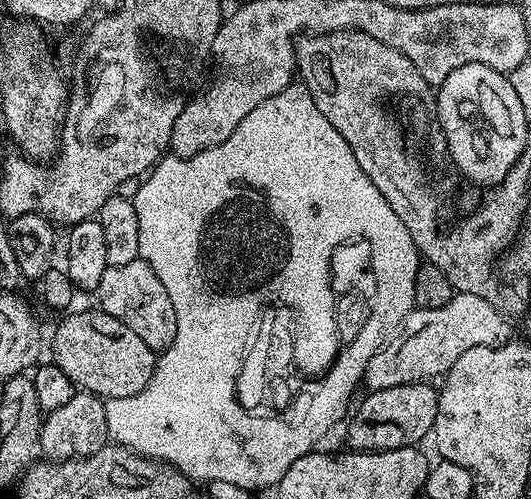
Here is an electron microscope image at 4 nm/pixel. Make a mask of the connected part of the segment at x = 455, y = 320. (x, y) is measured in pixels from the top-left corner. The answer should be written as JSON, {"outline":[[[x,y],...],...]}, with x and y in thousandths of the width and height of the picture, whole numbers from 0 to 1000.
{"outline":[[[853,587],[851,599],[829,617],[793,621],[778,617],[761,637],[738,679],[689,729],[684,772],[695,784],[750,778],[774,766],[806,766],[814,756],[834,754],[885,697],[938,693],[959,683],[959,639],[932,621],[908,593]]]}

